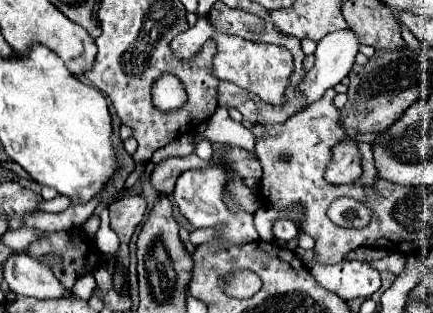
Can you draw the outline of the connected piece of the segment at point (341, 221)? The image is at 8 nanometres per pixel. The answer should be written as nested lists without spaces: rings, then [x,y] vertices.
[[[351,197],[335,199],[327,215],[339,227],[351,227],[351,229],[365,227],[371,221],[371,209],[365,203],[359,203],[357,199],[351,199]]]

